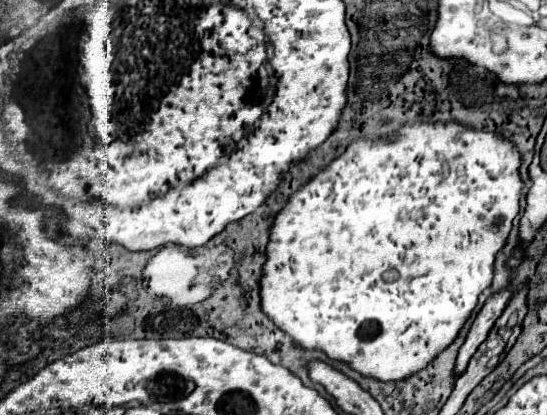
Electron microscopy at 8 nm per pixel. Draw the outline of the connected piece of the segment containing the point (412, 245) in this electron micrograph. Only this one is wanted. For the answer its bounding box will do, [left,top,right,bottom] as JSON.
[261,122,523,382]

